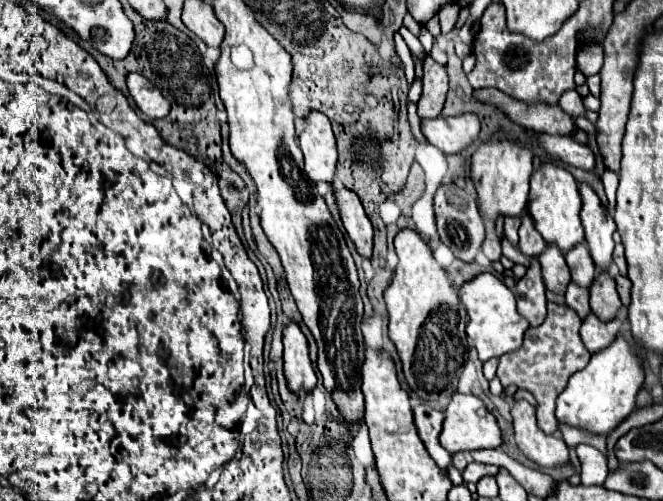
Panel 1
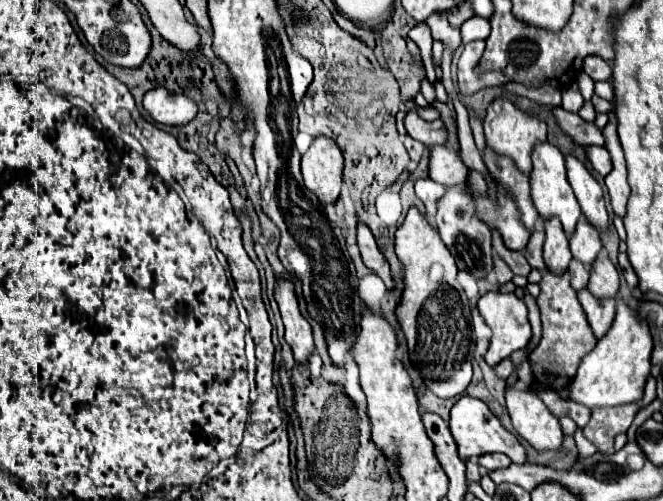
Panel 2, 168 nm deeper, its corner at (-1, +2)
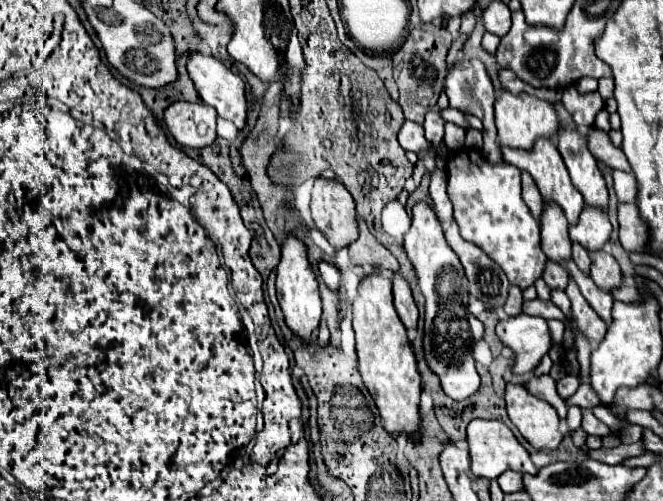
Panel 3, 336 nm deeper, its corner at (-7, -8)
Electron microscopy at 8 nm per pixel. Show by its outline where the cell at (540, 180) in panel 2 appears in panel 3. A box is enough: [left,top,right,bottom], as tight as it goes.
[501,138,585,224]

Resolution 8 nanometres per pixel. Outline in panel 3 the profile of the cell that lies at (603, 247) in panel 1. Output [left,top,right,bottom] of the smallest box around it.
[559,128,609,210]

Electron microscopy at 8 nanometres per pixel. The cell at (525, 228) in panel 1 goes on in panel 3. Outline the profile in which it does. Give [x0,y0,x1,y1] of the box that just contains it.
[543,260,569,290]

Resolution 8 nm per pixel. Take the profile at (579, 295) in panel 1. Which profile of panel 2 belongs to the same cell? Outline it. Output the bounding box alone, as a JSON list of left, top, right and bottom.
[569,260,589,290]

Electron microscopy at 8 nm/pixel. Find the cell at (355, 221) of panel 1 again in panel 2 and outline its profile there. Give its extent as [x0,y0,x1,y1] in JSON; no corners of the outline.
[357,224,395,290]

